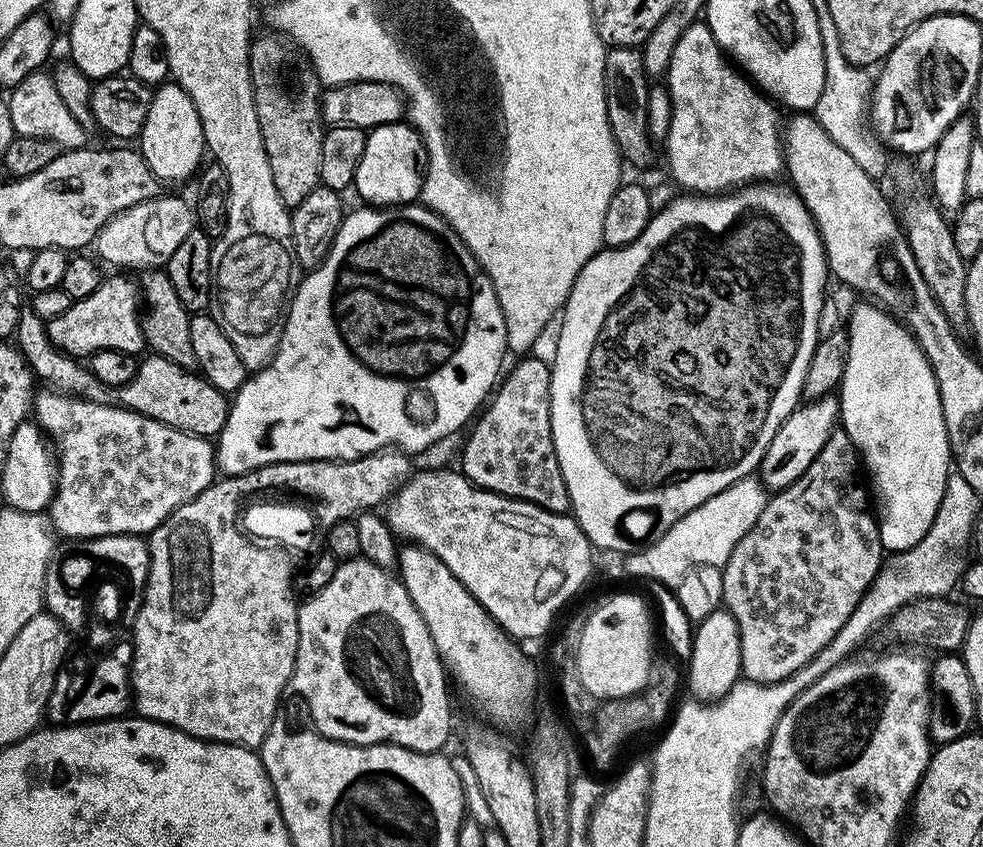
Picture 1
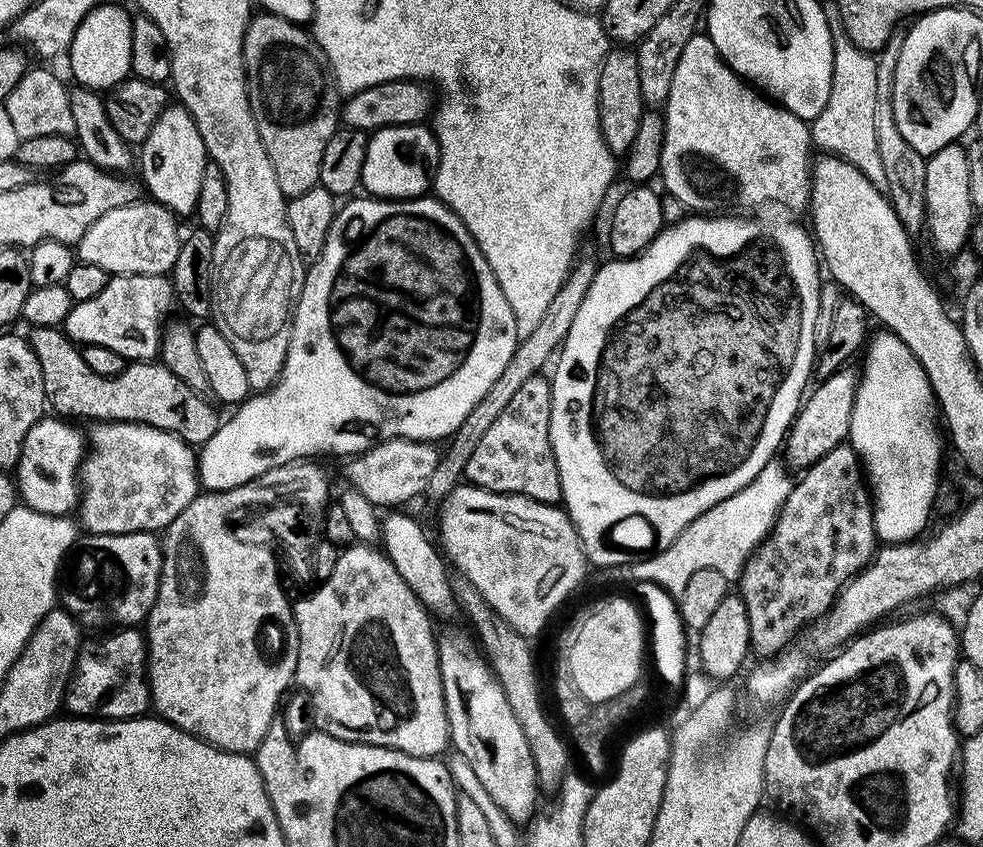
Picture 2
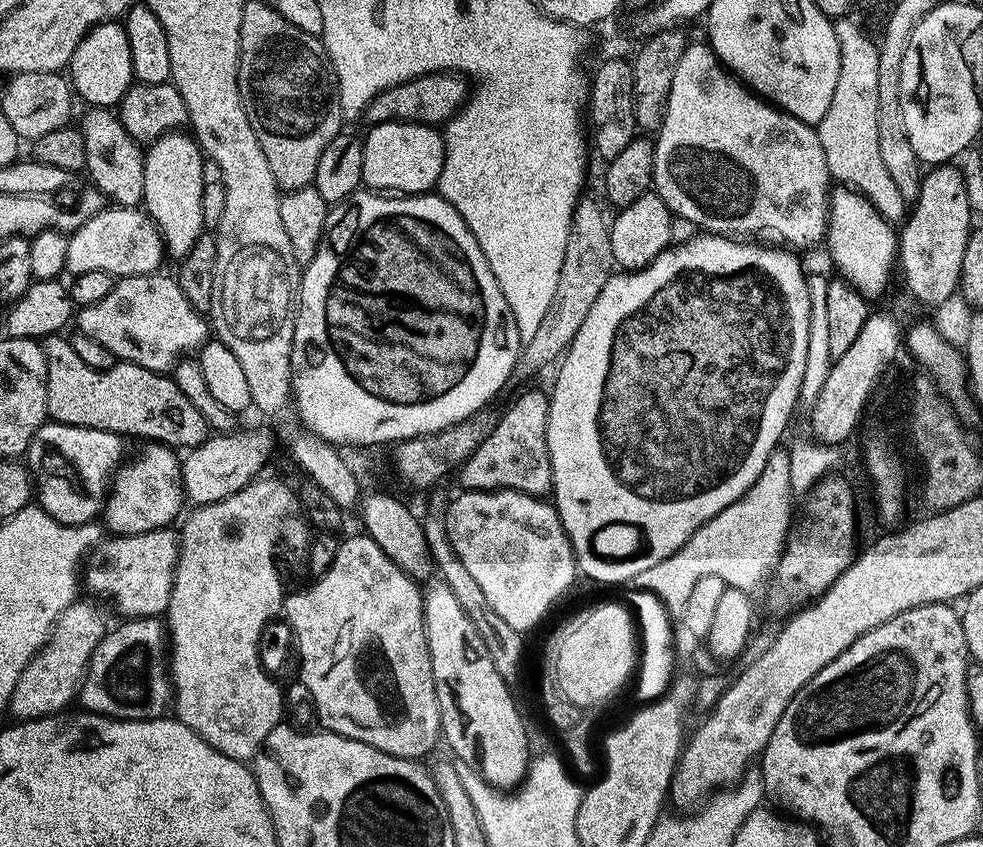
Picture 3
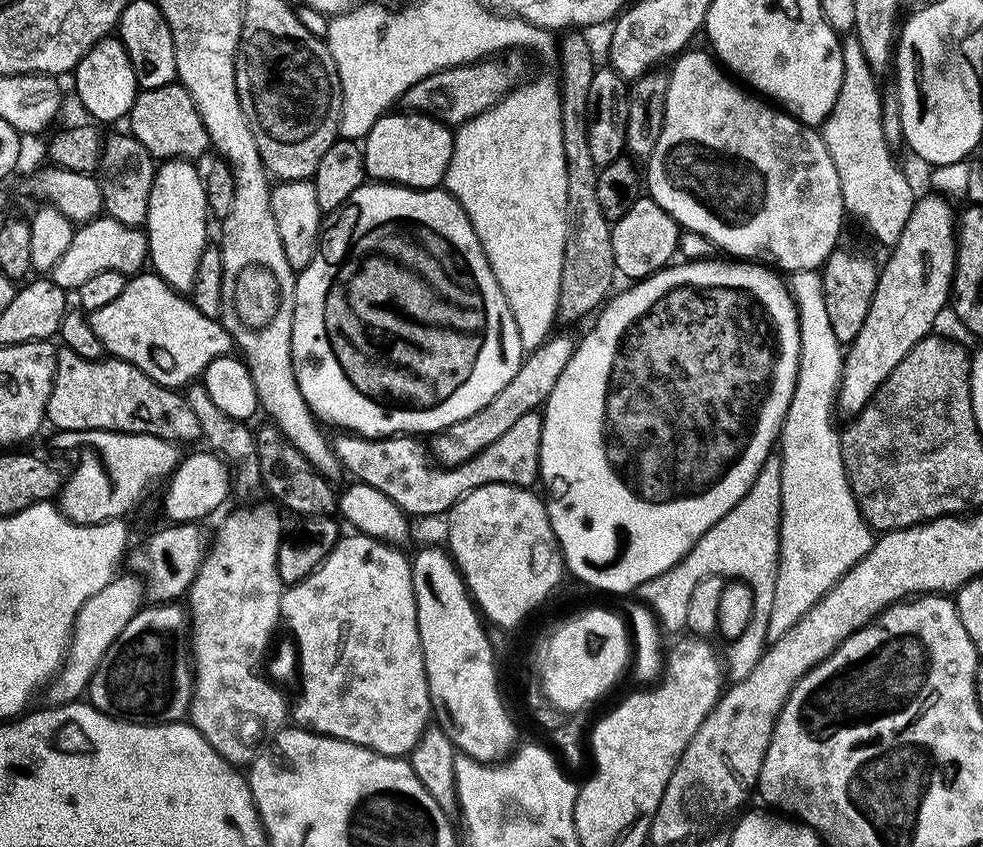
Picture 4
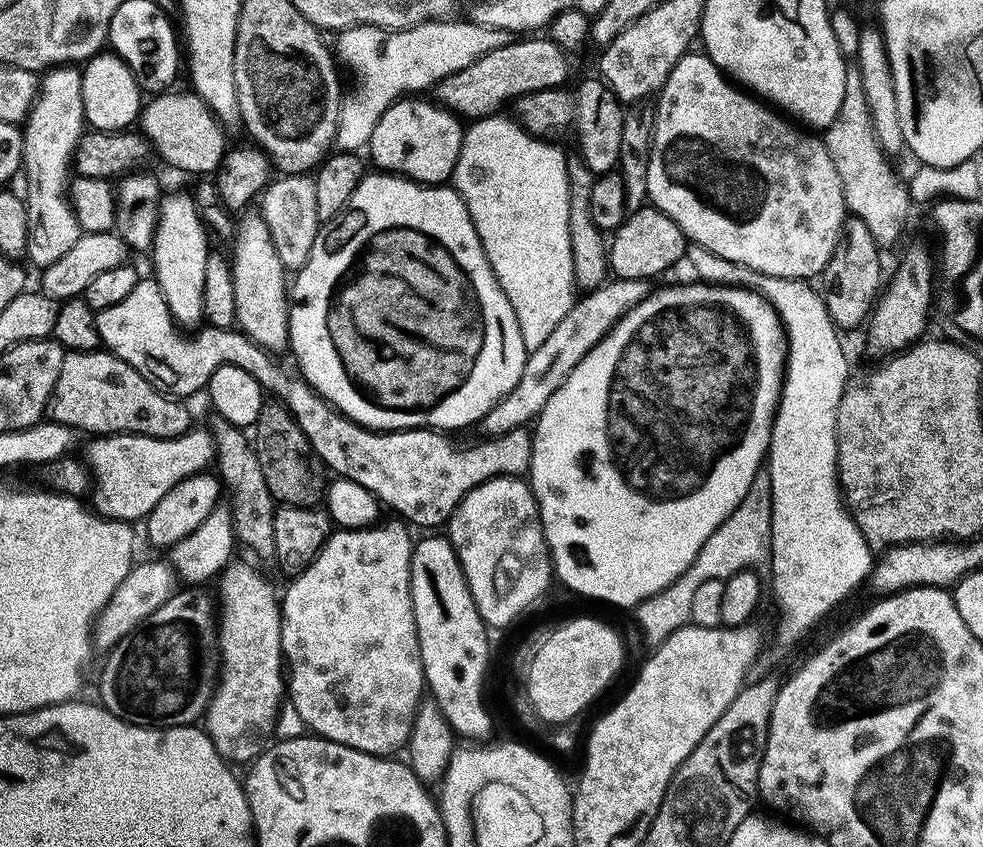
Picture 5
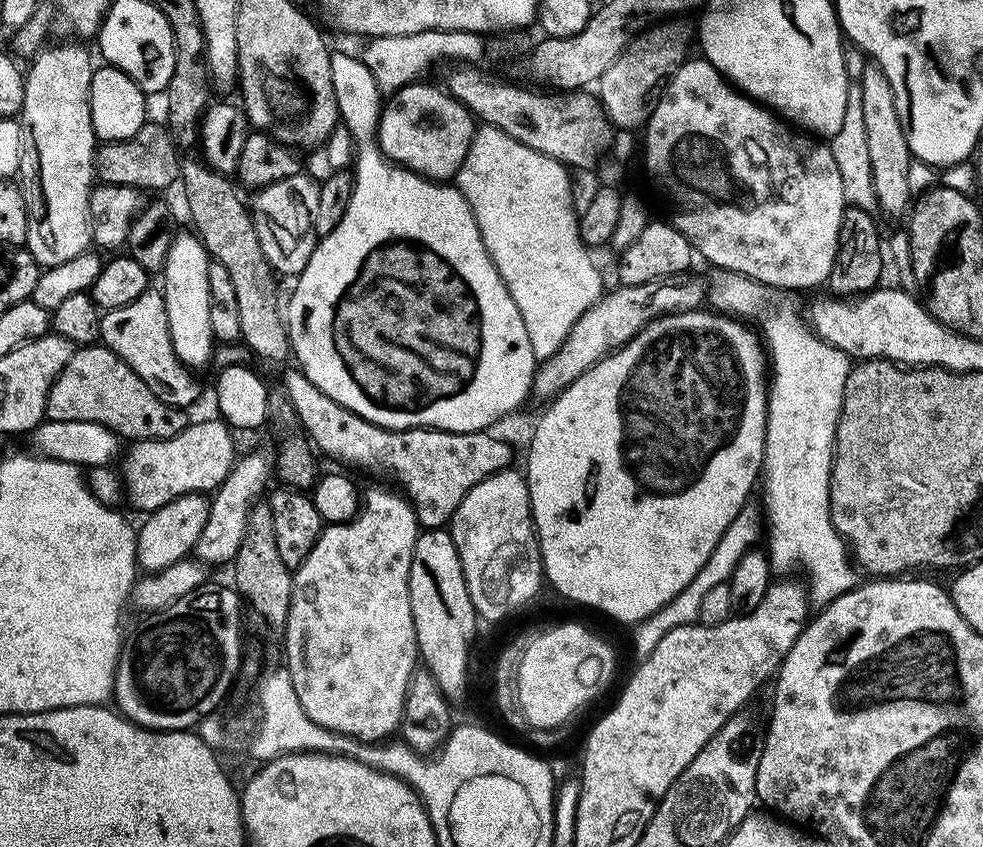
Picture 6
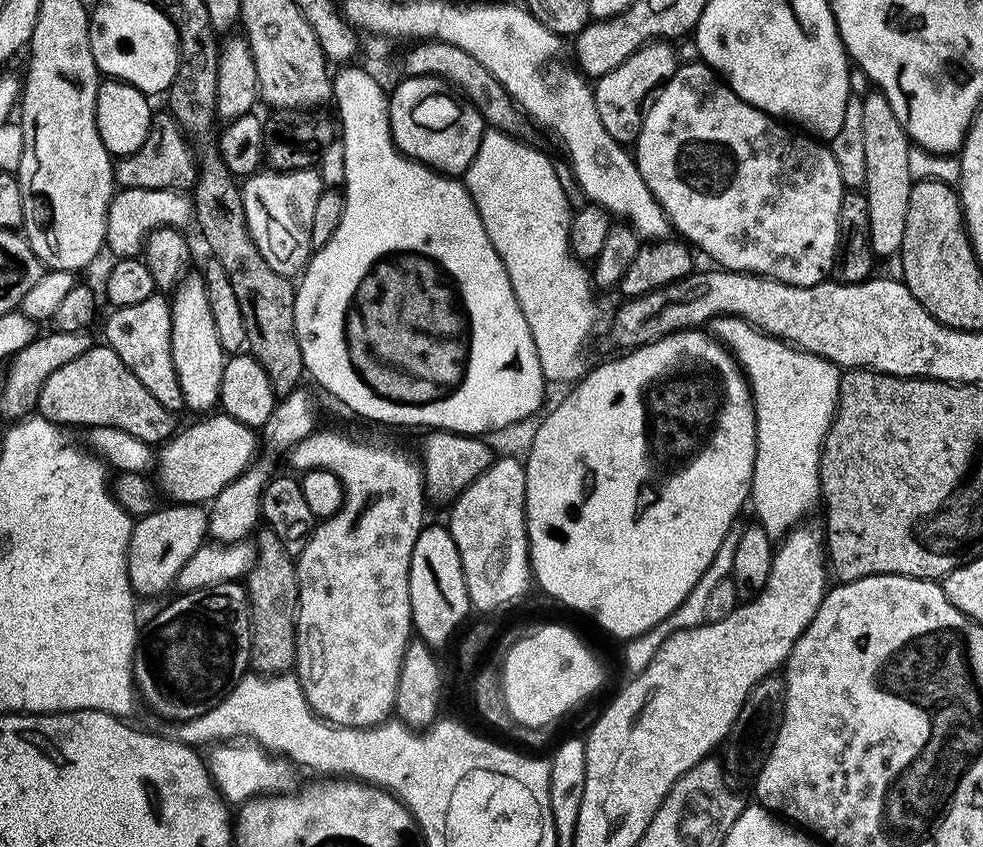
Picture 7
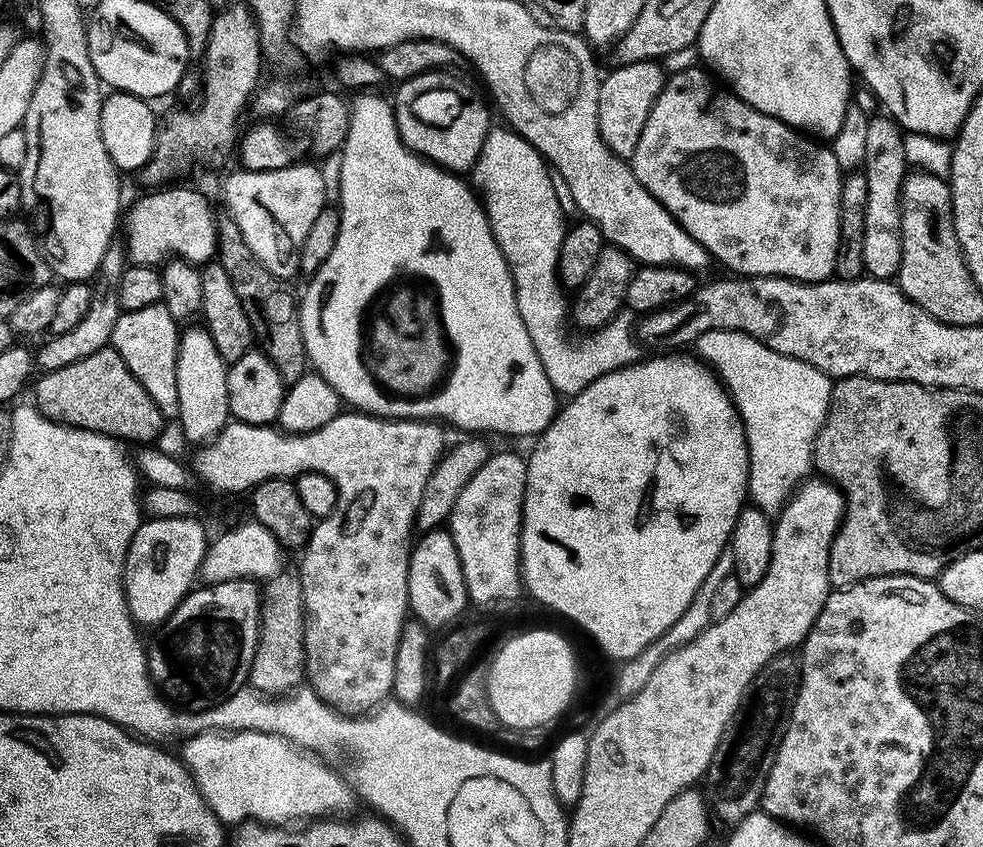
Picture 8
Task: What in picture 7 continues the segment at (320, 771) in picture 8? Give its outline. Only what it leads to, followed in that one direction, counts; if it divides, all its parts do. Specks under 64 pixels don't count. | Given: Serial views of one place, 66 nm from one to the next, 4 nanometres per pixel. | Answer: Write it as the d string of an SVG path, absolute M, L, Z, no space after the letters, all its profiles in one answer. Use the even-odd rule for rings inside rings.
M220 742L207 753L208 773L216 784L216 790L229 805L239 806L255 796L283 794L293 787L293 765L289 761L270 754L265 748L251 742Z

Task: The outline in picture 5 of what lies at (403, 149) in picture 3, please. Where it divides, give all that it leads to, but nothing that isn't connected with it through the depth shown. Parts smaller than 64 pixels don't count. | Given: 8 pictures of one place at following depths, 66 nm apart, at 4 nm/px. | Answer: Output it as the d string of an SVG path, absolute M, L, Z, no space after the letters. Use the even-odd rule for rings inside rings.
M401 98L391 104L378 118L374 126L372 136L368 140L367 155L372 155L372 160L377 164L379 171L384 174L395 174L409 180L415 180L417 184L440 186L451 181L452 171L458 162L458 154L462 150L465 125L461 117L455 112L449 112L447 108L440 107L431 99L425 98Z

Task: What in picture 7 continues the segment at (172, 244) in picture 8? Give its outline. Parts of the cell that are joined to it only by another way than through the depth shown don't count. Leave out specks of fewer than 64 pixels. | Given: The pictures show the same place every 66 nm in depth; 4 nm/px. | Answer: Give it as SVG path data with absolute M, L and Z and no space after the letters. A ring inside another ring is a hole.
M121 187L108 207L107 251L112 251L113 257L121 260L139 257L153 232L169 226L180 226L187 216L189 219L192 215L192 201L183 191Z

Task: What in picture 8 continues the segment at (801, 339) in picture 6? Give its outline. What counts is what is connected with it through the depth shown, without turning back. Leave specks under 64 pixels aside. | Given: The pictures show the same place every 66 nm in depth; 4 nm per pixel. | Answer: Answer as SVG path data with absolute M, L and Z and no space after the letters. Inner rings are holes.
M715 328L700 337L698 347L699 359L720 377L720 383L727 388L732 403L736 405L736 413L744 423L748 443L747 499L763 512L779 513L788 503L789 496L813 471L812 447L816 444L816 435L824 425L828 403L832 401L833 381L825 372L820 372L801 360L778 354L760 340L751 339L745 332L728 332L725 328Z

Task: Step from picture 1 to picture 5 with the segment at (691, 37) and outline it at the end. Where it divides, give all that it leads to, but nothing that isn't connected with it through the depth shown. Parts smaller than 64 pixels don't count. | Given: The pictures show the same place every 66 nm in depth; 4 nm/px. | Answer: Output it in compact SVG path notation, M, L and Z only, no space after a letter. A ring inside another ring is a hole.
M696 50L689 51L687 56L682 57L676 63L674 70L670 70L664 87L658 93L660 101L654 104L656 121L652 135L650 170L648 171L649 201L659 212L666 213L677 224L691 243L705 247L718 258L729 259L730 262L748 267L751 271L773 276L776 279L811 281L812 276L819 277L834 254L846 219L842 182L839 181L838 171L834 168L834 162L831 161L830 154L827 152L825 141L819 135L789 122L779 111L773 110L755 95L741 90L720 71L719 66L707 54L697 52Z

